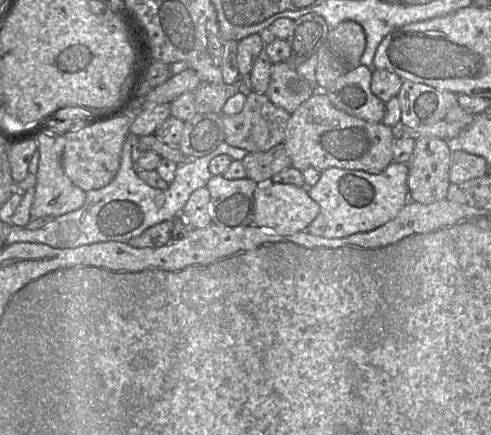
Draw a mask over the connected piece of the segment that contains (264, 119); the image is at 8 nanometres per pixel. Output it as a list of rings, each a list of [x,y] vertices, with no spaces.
[[[252,91],[247,95],[240,113],[236,115],[221,113],[225,142],[248,152],[266,152],[278,144],[283,144],[290,115],[283,108],[273,104],[266,94]]]

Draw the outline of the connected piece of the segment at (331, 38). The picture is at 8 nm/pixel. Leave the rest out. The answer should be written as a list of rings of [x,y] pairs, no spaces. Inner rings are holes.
[[[347,20],[329,30],[327,44],[347,69],[354,69],[361,65],[360,59],[366,48],[366,35],[361,25]]]

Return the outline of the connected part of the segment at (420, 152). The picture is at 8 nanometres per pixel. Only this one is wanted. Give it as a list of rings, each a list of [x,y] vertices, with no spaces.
[[[439,138],[415,140],[408,166],[409,201],[432,204],[447,196],[452,145]]]

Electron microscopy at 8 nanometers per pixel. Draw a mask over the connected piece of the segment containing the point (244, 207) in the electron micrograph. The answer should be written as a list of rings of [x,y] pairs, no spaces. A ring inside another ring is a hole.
[[[212,175],[206,185],[210,193],[211,224],[222,228],[253,224],[257,186],[248,177],[228,180],[223,175]]]

